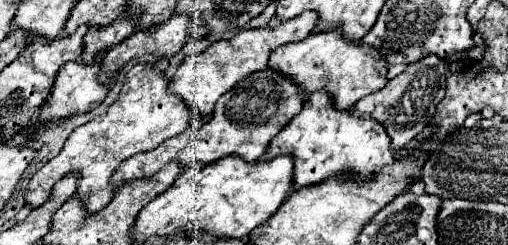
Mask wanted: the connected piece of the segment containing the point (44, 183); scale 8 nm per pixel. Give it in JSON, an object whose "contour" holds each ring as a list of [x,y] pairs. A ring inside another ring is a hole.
{"contour":[[[144,63],[134,65],[126,73],[126,81],[120,89],[118,99],[106,109],[106,113],[74,129],[74,133],[66,139],[60,155],[48,161],[44,167],[40,167],[34,173],[34,177],[28,183],[28,191],[24,193],[26,205],[30,209],[40,207],[42,203],[48,201],[56,181],[60,181],[62,177],[70,173],[78,173],[80,181],[78,181],[76,197],[84,203],[84,209],[88,213],[96,213],[104,209],[114,195],[110,177],[116,171],[116,167],[124,159],[136,153],[156,149],[166,139],[188,129],[192,121],[194,121],[194,115],[190,113],[188,105],[184,105],[184,101],[180,101],[176,95],[168,93],[168,81],[164,79],[162,73],[150,69]]]}

